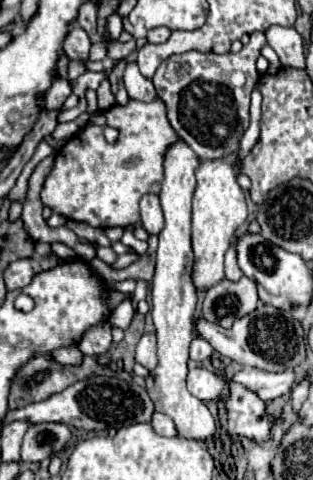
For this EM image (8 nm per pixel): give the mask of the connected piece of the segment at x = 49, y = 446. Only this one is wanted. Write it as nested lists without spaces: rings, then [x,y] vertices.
[[[61,422],[31,424],[23,438],[21,460],[33,464],[43,462],[53,454],[59,454],[69,440],[71,440],[71,426],[65,426]]]

